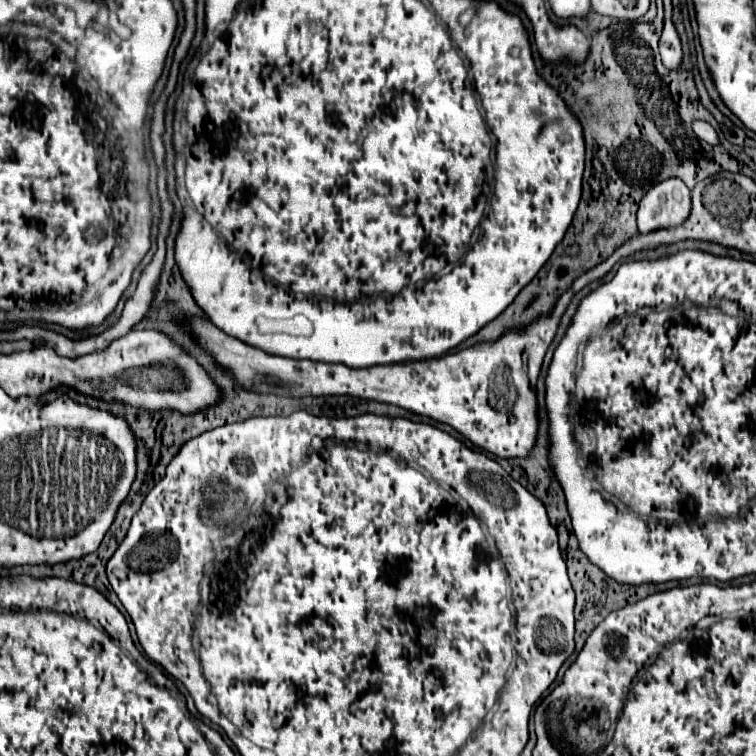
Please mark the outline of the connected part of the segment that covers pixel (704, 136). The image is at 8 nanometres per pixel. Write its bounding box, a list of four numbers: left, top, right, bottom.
[691,120,719,144]

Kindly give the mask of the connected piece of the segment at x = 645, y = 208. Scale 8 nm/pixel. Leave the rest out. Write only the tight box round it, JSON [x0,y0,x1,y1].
[637,178,691,232]

